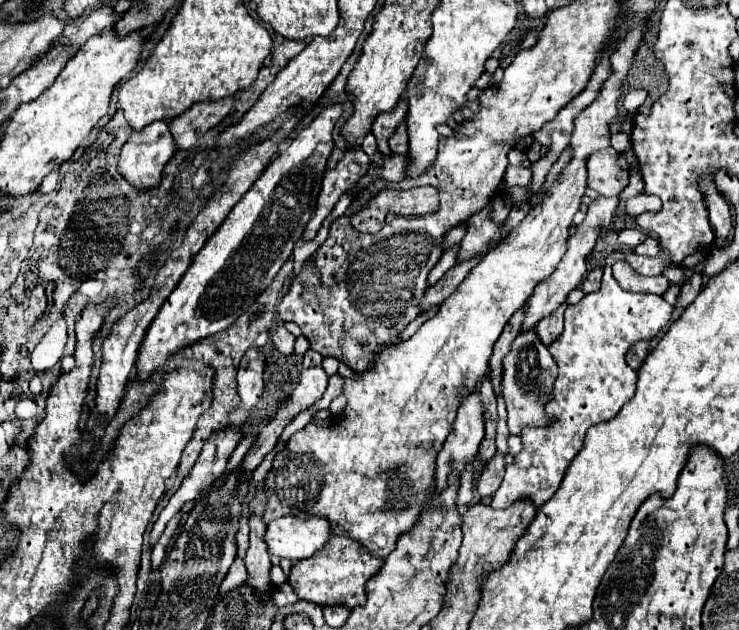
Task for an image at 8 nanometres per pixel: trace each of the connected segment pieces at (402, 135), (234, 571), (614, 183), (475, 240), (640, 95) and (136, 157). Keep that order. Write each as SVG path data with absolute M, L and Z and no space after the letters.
M400 123L396 133L394 133L394 139L390 139L390 149L394 153L400 153L400 155L406 155L408 153L408 131L406 131L406 123Z
M236 559L236 561L232 563L232 567L230 567L230 571L228 571L228 575L226 575L226 579L224 579L224 581L222 581L222 585L220 585L218 599L220 599L220 597L224 597L224 595L228 595L232 589L240 587L244 581L246 581L244 561L242 561L242 559Z
M612 147L590 155L588 187L604 197L620 195L630 179L630 163L622 151Z
M490 205L486 209L482 209L480 213L476 213L474 217L470 217L470 221L468 221L470 223L468 233L462 239L462 243L460 243L462 249L458 253L458 263L474 257L480 251L484 251L486 245L488 245L488 241L492 241L500 233L502 223L494 223L488 217L488 213L490 213Z
M632 89L632 91L628 91L628 95L624 97L622 105L624 105L624 109L626 109L628 113L632 113L632 111L640 109L640 105L646 101L646 97L648 97L648 93L646 93L644 89Z
M156 121L154 125L148 125L146 129L142 129L142 133L132 133L132 137L126 141L118 159L118 173L122 173L122 177L134 189L150 191L160 185L162 169L172 155L174 155L174 139L170 137L168 125L164 121Z

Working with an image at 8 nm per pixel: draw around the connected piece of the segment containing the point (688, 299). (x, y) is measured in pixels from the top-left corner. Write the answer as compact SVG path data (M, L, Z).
M694 275L694 277L692 277L692 279L682 287L680 297L678 297L678 305L682 305L682 307L690 305L690 303L698 297L700 287L702 287L702 275Z

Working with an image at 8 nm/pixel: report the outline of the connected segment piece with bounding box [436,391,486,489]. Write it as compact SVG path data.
M472 391L470 395L466 395L458 407L458 415L456 415L456 421L452 425L452 431L450 435L446 437L444 441L444 447L442 451L438 453L438 459L436 459L436 485L438 489L446 487L446 481L448 481L448 473L450 469L456 469L456 471L462 471L466 461L474 461L476 453L478 453L478 445L482 443L484 439L484 405L482 405L482 399L478 395L478 391Z

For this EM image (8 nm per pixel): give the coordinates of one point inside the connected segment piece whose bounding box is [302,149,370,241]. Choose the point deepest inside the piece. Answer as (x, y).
(355, 164)

